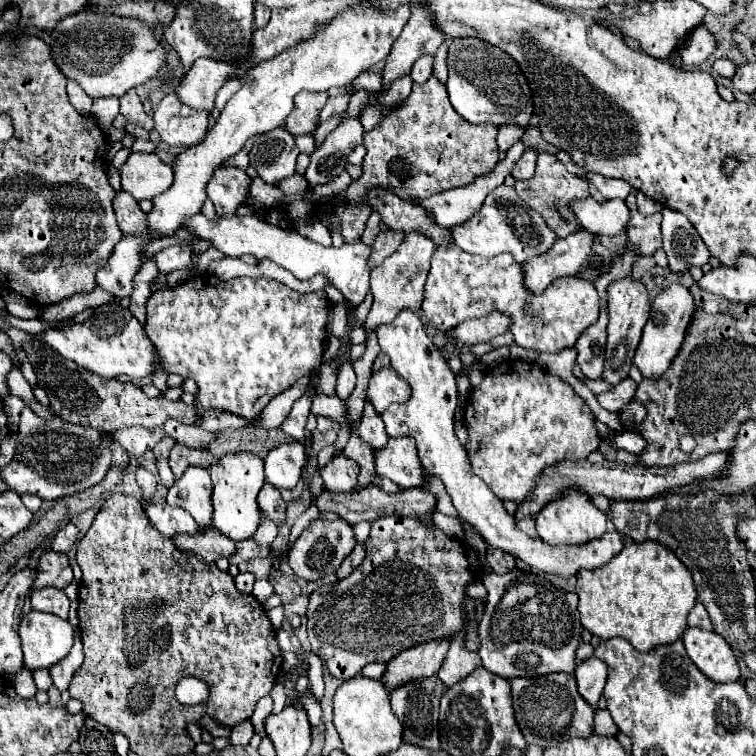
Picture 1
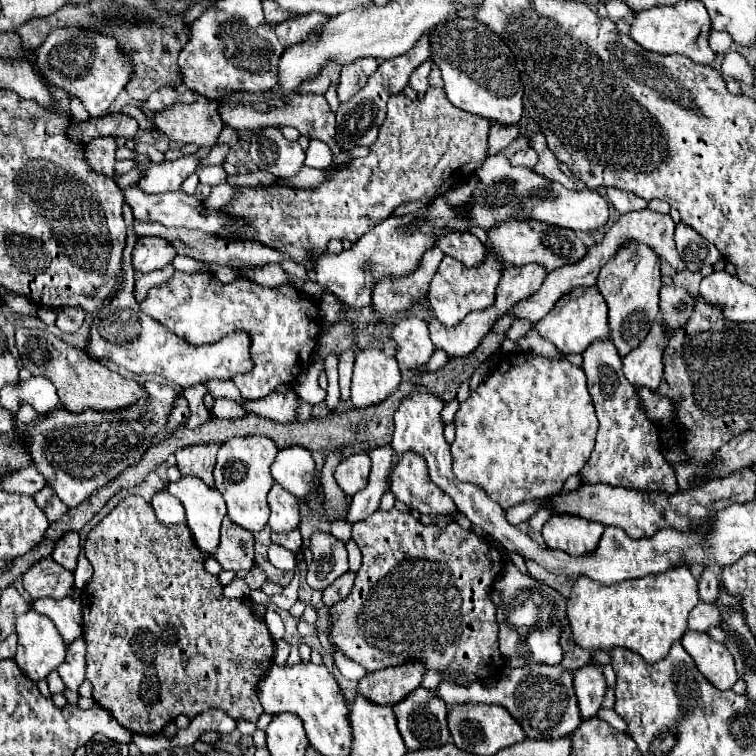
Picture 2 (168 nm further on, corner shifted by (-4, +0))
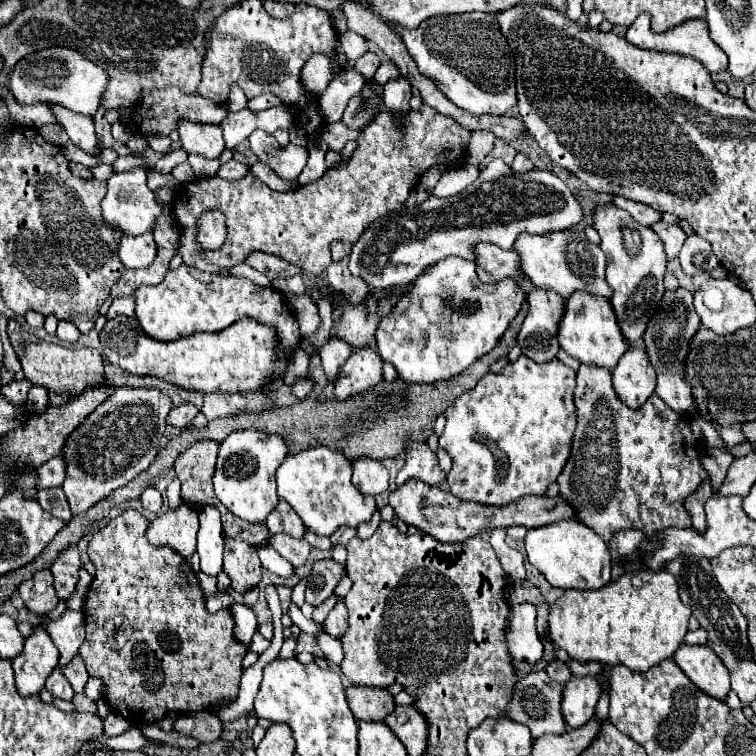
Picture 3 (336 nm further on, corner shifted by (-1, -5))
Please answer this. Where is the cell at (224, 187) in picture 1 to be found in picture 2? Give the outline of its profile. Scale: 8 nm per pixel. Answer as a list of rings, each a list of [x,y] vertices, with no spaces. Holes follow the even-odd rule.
[[[208,166],[208,168],[198,168],[196,170],[198,176],[200,176],[200,182],[202,184],[208,184],[208,186],[218,186],[218,184],[224,184],[228,174],[222,166]]]

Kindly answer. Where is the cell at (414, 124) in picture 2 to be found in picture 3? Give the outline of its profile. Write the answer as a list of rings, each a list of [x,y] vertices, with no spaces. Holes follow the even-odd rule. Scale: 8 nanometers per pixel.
[[[429,105],[407,113],[401,123],[399,117],[383,109],[357,139],[357,151],[351,159],[337,169],[329,169],[319,181],[299,185],[295,191],[273,191],[251,173],[237,181],[193,179],[179,185],[173,197],[173,219],[181,229],[177,253],[191,267],[219,273],[243,263],[251,251],[263,251],[299,265],[307,273],[321,275],[331,263],[331,241],[355,243],[375,219],[401,209],[427,169],[441,161],[463,159],[467,139],[467,129]],[[205,209],[221,209],[227,215],[229,233],[219,251],[205,253],[195,239],[195,223]]]

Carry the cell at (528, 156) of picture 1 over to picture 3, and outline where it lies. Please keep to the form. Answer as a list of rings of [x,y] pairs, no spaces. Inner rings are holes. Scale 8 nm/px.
[[[517,153],[517,155],[515,155],[515,161],[513,161],[513,165],[511,165],[511,169],[515,169],[517,173],[523,173],[523,171],[531,171],[531,169],[535,169],[535,165],[529,161],[527,155]]]

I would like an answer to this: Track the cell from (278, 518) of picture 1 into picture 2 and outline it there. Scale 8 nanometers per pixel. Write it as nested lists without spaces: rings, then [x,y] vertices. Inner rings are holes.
[[[274,484],[268,494],[270,504],[270,520],[268,526],[274,532],[290,532],[300,524],[300,506],[290,492],[286,492],[280,484]]]

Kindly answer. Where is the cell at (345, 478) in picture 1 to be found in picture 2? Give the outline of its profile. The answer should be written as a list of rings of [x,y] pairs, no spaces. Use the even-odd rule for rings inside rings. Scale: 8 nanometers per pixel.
[[[358,452],[344,458],[338,464],[334,478],[338,486],[344,490],[344,494],[352,498],[356,492],[360,492],[368,484],[368,472],[370,472],[370,458],[366,452]]]

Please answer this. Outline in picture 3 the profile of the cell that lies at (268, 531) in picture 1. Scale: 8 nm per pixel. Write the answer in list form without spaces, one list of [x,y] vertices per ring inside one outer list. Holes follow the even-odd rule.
[[[283,533],[281,535],[271,535],[271,541],[269,543],[293,567],[305,565],[307,559],[309,559],[309,553],[311,553],[311,545],[305,539],[293,539],[293,537],[287,537]]]

